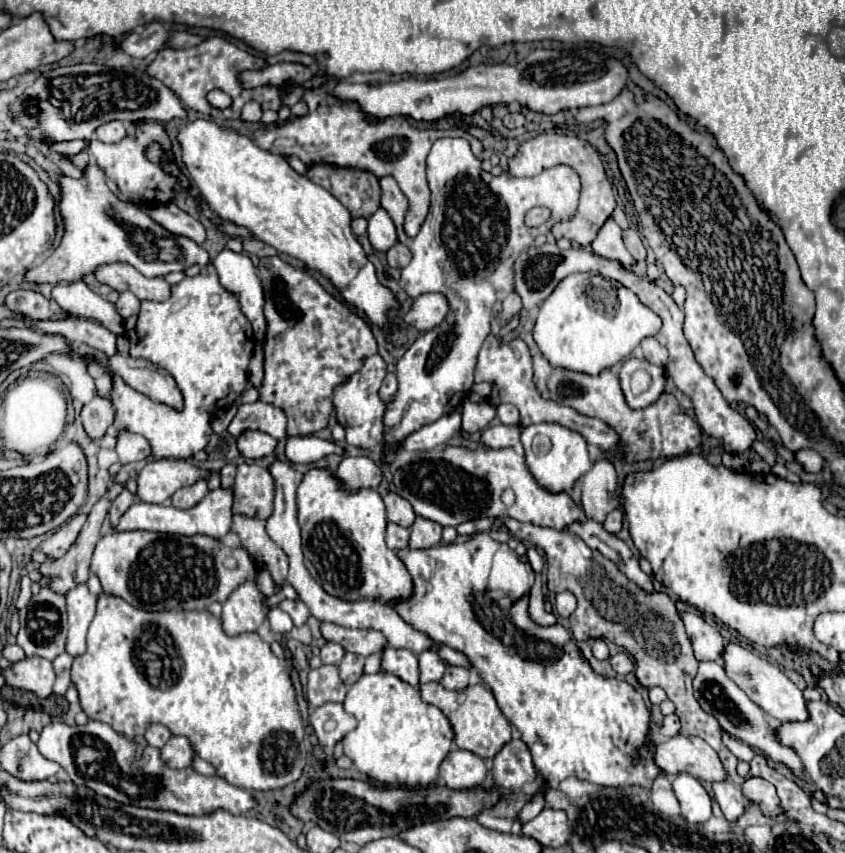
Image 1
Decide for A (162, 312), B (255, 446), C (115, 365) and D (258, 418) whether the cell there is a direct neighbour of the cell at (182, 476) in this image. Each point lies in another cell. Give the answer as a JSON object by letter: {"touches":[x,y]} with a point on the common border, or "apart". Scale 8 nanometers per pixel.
{"A":{"touches":[171,457]},"B":"apart","C":"apart","D":"apart"}

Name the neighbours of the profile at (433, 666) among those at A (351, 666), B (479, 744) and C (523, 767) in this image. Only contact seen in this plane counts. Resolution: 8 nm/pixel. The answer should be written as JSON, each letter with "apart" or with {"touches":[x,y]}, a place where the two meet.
{"A":"apart","B":{"touches":[429,681]},"C":"apart"}

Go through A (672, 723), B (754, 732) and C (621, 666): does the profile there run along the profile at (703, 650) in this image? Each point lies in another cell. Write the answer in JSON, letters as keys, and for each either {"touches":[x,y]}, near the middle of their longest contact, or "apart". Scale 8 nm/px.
{"A":"apart","B":{"touches":[709,660]},"C":"apart"}

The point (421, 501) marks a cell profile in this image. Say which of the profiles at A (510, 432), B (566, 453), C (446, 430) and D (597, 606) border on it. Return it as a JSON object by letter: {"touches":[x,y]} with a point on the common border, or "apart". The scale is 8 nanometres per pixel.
{"A":{"touches":[497,448]},"B":{"touches":[536,480]},"C":{"touches":[430,449]},"D":{"touches":[533,523]}}

